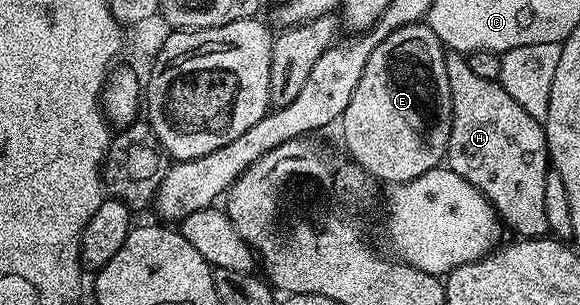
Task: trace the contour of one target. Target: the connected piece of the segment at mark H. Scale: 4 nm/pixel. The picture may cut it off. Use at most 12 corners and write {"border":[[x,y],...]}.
{"border":[[446,51],[447,167],[521,238],[549,232],[545,125]]}

